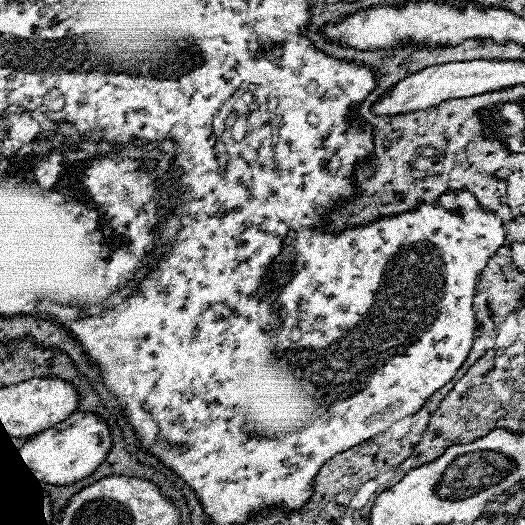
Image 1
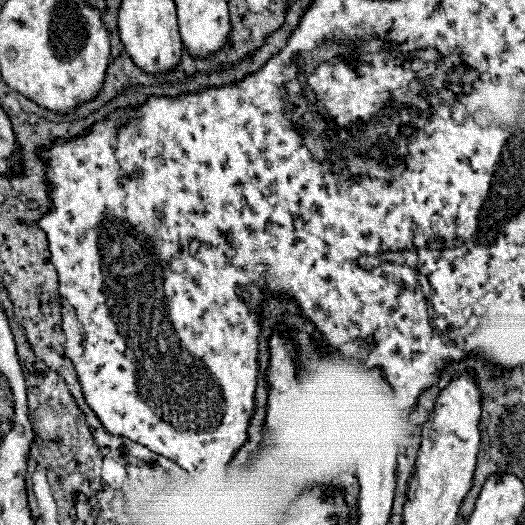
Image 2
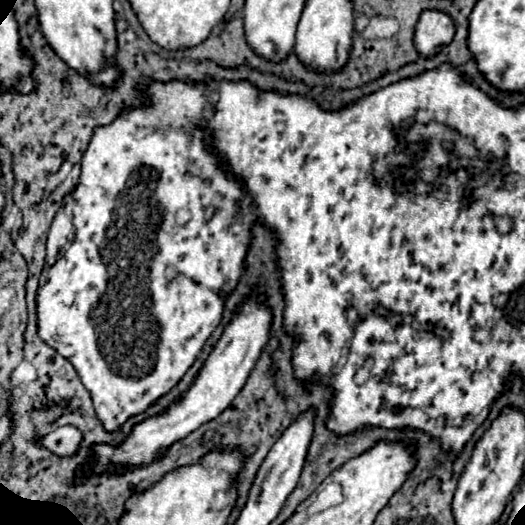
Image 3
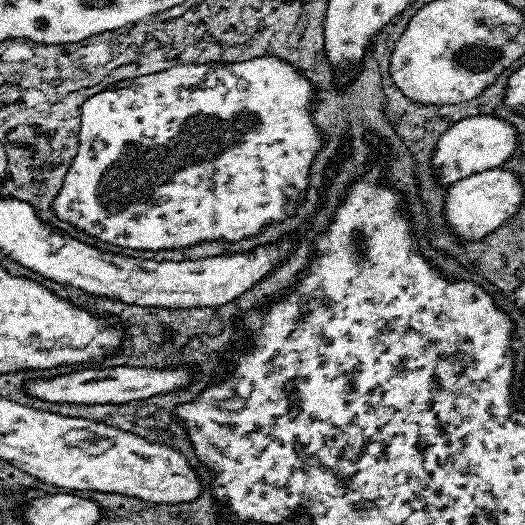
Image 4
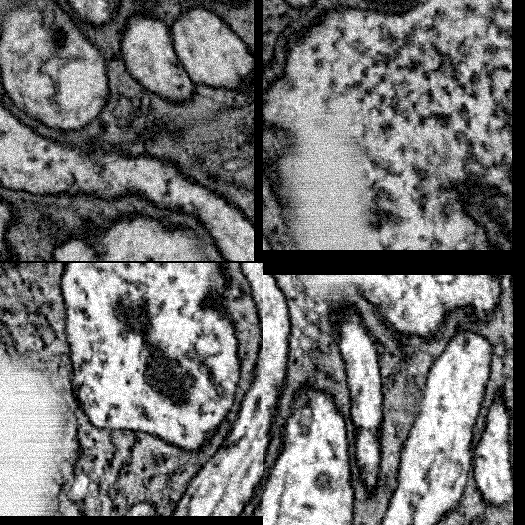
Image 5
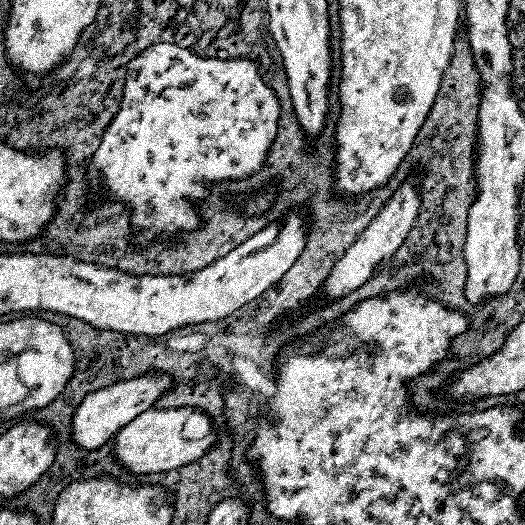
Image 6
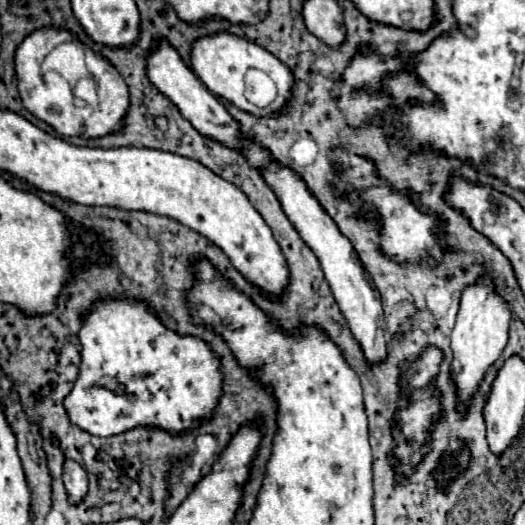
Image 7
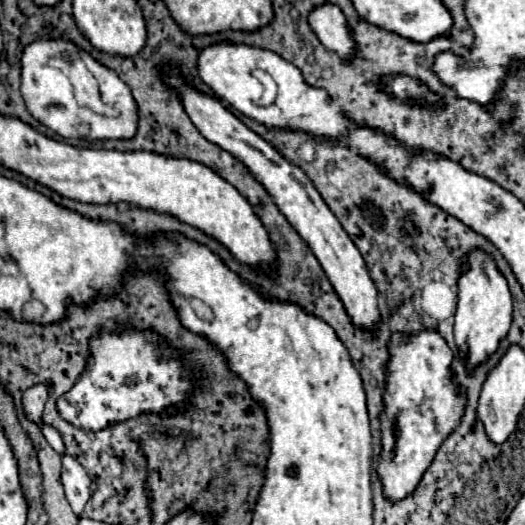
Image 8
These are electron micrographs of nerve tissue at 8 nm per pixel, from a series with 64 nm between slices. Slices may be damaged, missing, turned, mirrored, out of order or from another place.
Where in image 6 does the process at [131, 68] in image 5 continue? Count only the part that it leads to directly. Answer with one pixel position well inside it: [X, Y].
[100, 415]

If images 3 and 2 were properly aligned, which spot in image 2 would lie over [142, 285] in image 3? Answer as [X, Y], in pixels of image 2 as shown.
[167, 340]

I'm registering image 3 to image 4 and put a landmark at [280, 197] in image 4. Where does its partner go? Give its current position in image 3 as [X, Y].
[216, 214]

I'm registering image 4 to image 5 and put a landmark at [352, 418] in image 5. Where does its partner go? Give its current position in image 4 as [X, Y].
[123, 371]

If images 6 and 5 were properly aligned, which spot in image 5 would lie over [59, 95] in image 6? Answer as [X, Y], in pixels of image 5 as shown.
[15, 341]

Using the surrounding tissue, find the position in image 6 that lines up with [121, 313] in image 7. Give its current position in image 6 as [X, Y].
[146, 167]

